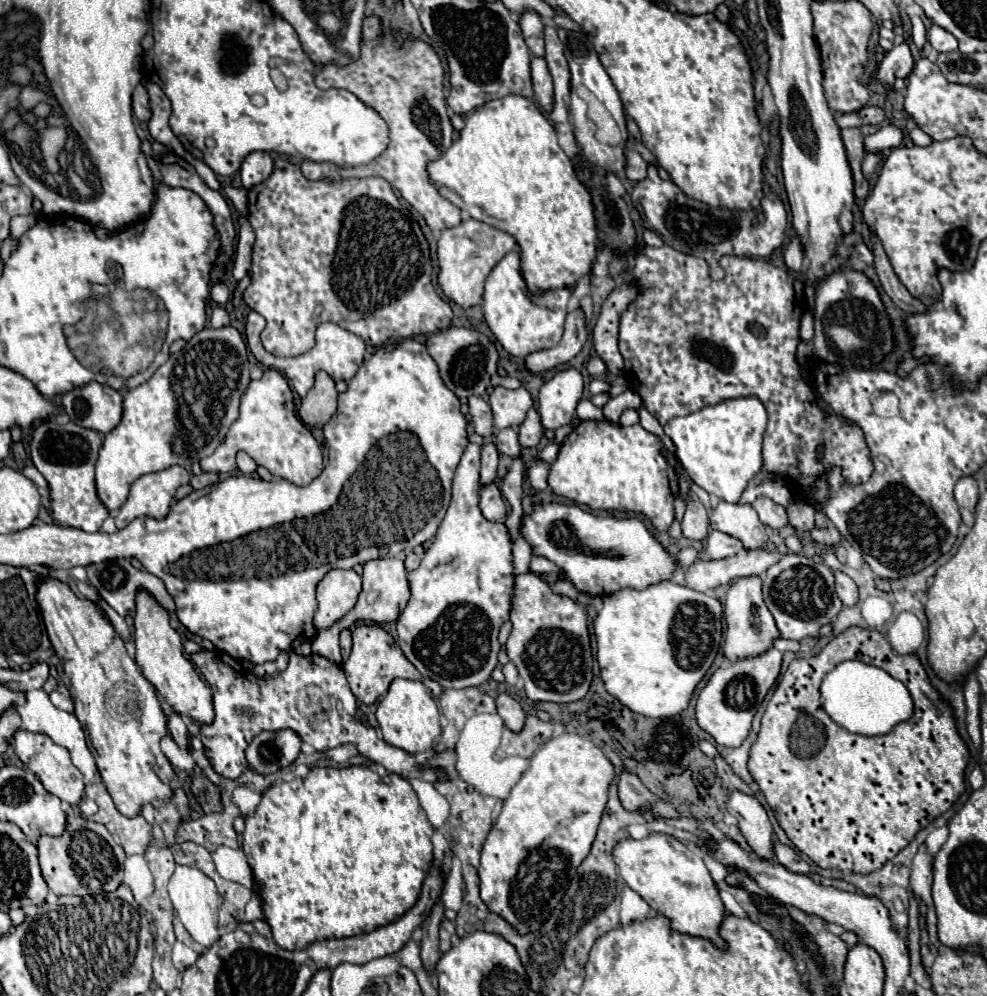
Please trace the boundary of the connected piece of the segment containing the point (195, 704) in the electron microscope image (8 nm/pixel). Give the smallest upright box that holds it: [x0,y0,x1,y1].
[134,591,214,725]

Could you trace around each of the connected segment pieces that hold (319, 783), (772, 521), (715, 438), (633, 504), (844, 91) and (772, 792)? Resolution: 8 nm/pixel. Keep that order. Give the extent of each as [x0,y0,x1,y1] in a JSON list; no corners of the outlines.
[[242,765,434,951],[752,497,788,529],[664,397,768,503],[548,421,680,531],[814,1,874,113],[748,627,970,875]]

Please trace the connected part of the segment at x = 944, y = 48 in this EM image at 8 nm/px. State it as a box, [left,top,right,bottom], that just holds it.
[928,25,958,53]

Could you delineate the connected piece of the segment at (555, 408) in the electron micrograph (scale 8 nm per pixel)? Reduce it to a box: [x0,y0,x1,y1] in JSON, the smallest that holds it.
[540,367,584,429]

